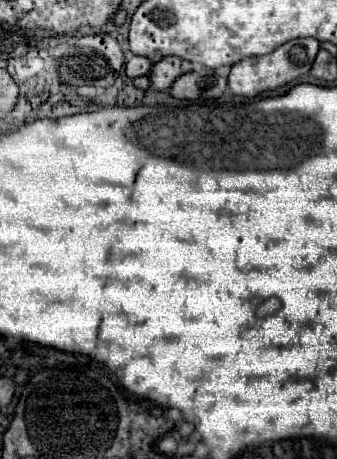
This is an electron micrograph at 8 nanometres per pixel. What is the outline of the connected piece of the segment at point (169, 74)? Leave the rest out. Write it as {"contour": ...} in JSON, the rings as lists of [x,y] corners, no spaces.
{"contour":[[[168,56],[162,58],[160,62],[156,62],[150,70],[150,80],[154,84],[156,90],[168,90],[174,80],[186,72],[192,70],[192,64],[184,58],[176,58],[176,56]]]}

